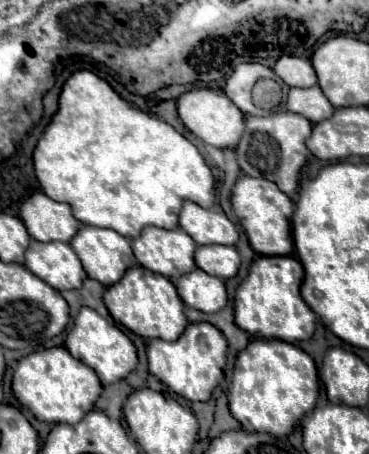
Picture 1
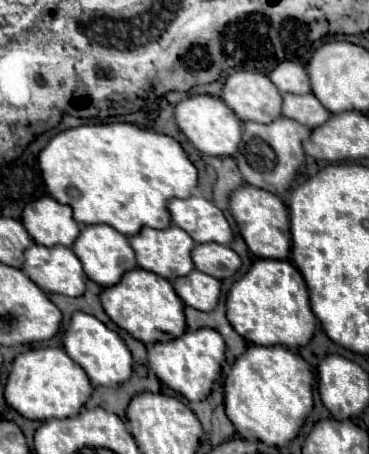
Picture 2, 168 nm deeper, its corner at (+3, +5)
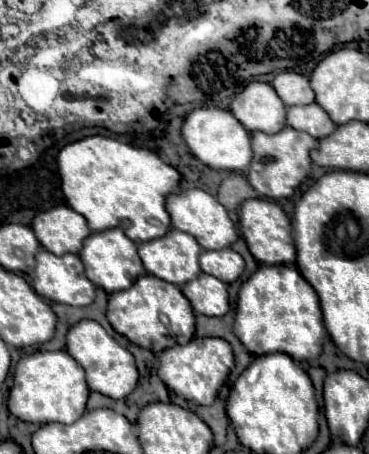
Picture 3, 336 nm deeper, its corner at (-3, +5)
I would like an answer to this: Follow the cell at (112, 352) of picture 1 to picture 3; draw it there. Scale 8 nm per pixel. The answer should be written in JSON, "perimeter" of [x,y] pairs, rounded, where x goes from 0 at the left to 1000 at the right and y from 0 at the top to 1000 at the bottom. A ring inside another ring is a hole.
{"perimeter":[[[225,703],[203,711],[182,733],[182,773],[230,813],[247,861],[295,870],[306,879],[333,879],[371,852],[377,822],[360,782],[333,760],[322,760],[263,707]]]}

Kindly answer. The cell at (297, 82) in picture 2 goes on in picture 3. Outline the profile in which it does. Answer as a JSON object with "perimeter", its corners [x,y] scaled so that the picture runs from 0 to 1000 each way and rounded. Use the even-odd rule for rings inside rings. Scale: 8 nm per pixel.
{"perimeter":[[[762,156],[740,174],[740,196],[762,214],[762,222],[789,236],[789,231],[832,231],[854,222],[854,205],[837,187],[837,174],[827,165],[810,165],[799,156]]]}

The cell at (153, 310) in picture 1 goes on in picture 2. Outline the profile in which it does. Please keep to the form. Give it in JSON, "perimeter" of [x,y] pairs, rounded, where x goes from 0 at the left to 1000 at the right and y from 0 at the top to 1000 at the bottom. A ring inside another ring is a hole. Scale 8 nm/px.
{"perimeter":[[[393,593],[344,597],[317,628],[279,637],[274,672],[317,720],[339,725],[350,738],[360,738],[366,747],[377,747],[393,760],[453,751],[442,733],[458,733],[458,747],[474,747],[480,738],[496,738],[507,725],[501,689],[496,689],[501,672],[469,641],[463,623]]]}

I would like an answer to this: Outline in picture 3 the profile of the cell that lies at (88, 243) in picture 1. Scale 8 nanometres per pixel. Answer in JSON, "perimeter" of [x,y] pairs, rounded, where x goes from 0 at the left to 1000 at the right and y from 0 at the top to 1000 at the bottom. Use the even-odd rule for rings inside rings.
{"perimeter":[[[290,504],[290,509],[257,509],[225,531],[225,548],[214,557],[225,579],[236,579],[236,610],[290,645],[333,641],[355,632],[355,623],[393,601],[393,588],[371,562],[366,535],[328,509],[328,504]]]}

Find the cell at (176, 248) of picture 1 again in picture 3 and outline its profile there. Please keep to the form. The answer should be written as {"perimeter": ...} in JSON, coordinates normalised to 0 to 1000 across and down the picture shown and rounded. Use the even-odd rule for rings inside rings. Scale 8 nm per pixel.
{"perimeter":[[[463,504],[453,518],[377,535],[371,544],[398,601],[442,619],[491,628],[528,615],[545,601],[534,575],[545,544],[512,513]]]}

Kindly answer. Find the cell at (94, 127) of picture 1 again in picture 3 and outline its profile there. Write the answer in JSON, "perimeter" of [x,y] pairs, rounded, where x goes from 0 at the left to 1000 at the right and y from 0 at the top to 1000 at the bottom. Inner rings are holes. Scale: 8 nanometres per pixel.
{"perimeter":[[[252,297],[176,319],[154,341],[154,368],[165,385],[165,421],[182,438],[182,452],[214,465],[236,482],[247,509],[285,509],[322,500],[360,531],[431,526],[458,509],[463,482],[447,460],[447,443],[485,416],[491,381],[463,359],[447,359],[425,333],[366,324],[301,302]]]}

